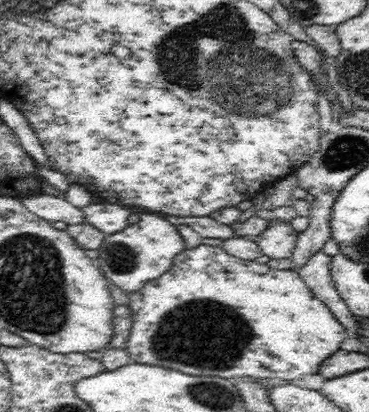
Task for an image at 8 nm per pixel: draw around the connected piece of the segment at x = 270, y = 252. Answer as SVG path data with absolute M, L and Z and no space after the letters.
M274 220L267 224L267 229L261 235L252 239L261 250L261 254L270 259L290 258L296 246L298 232L294 231L292 223L285 220Z

